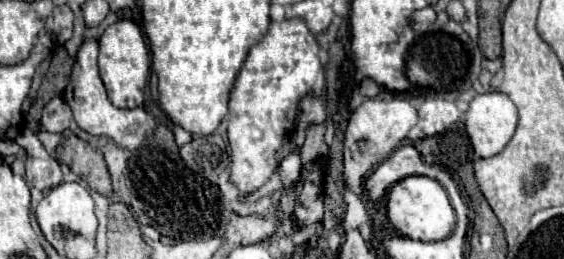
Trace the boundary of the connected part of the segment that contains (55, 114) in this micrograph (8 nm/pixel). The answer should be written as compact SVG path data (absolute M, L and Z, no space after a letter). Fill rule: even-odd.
M53 98L49 104L45 104L45 108L41 112L39 130L63 134L69 128L71 118L73 118L71 108L61 98Z

